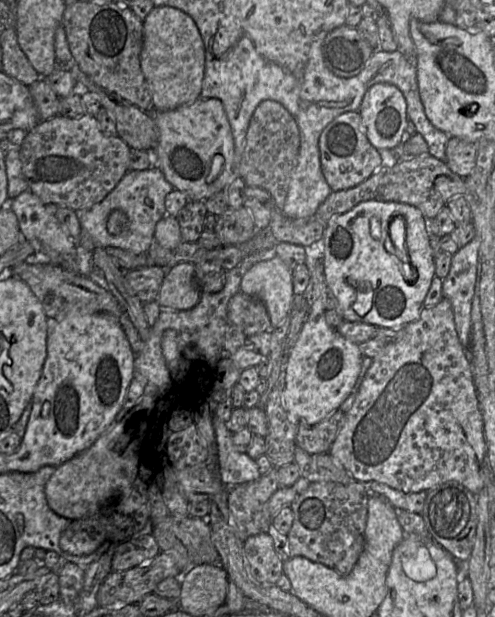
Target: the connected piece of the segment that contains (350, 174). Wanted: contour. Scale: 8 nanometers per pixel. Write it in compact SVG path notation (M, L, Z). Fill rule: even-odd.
M358 111L338 115L322 130L319 151L322 173L332 191L353 188L383 166L379 151L364 133Z

